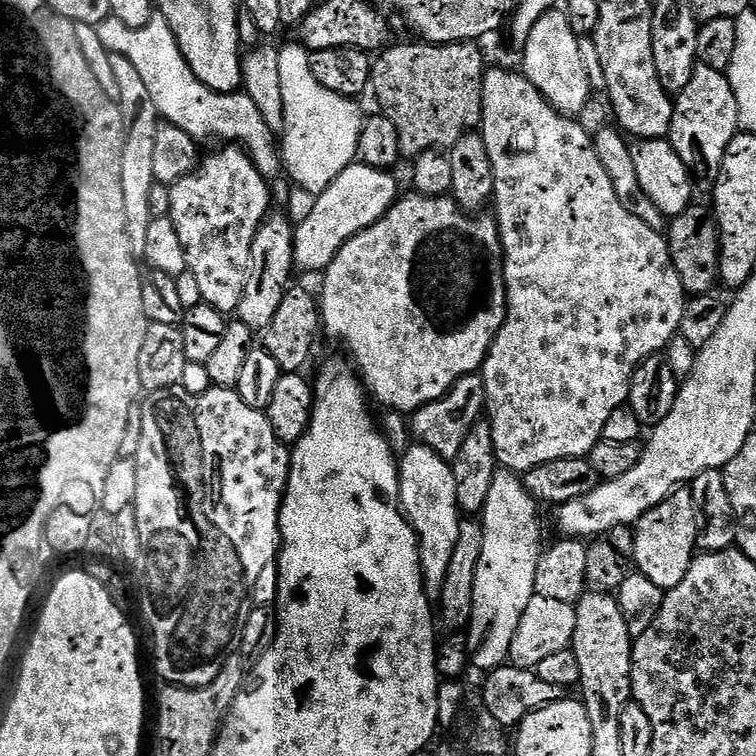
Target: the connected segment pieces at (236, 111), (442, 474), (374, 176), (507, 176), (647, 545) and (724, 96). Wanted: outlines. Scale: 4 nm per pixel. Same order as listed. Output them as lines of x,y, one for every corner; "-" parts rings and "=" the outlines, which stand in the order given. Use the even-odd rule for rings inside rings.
153,13
150,22
140,28
130,28
124,22
108,17
95,31
109,52
123,54
137,67
156,113
163,121
178,126
197,140
219,137
222,142
239,144
266,178
281,173
277,135
264,122
252,98
245,92
214,92
198,82
163,15
=
419,442
405,450
399,457
400,506
408,523
416,532
420,543
420,569
424,575
424,589
429,597
439,597
442,584
446,582
446,572
450,567
450,557
458,542
458,526
462,513
458,506
458,494
454,490
454,470
451,463
442,459
430,446
=
355,162
342,170
327,190
316,196
314,210
306,222
295,225
295,267
304,272
323,273
350,238
366,230
387,214
398,199
396,180
391,171
=
489,67
484,73
484,115
482,117
482,135
486,142
486,154
490,154
490,166
494,170
494,190
492,195
494,197
494,215
496,217
496,225
500,231
500,241
502,242
502,250
504,251
504,285
508,291
508,313
504,319
504,325
498,330
498,334
494,338
494,342
490,346
490,350
484,359
484,366
482,375
484,378
484,389
486,390
486,416
489,426
492,427
494,434
494,450
496,451
496,463
501,469
523,474
534,470
534,466
542,466
542,462
554,462
562,458
570,458
571,456
577,458
587,457
588,451
595,446
597,442
602,439
604,434
604,427
606,426
606,418
610,418
610,414
614,414
614,410
625,407
628,402
628,385
632,383
632,374
635,372
639,364
643,360
663,353
668,347
668,343
678,335
680,330
680,323
682,322
682,310
684,309
684,301
686,293
682,282
678,282
678,270
674,270
674,262
668,253
667,239
657,229
646,226
646,222
642,222
642,218
634,218
634,214
630,214
630,210
626,210
626,206
622,206
622,202
618,202
618,194
614,194
614,184
610,182
610,176
606,174
606,170
602,167
602,162
598,162
598,154
596,153
596,146
594,143
593,133
587,132
586,129
580,125
579,119
571,116
565,116
562,112
557,112
555,108
549,107
545,102
544,96
528,79
519,71
507,72
504,68
=
681,486
671,492
654,510
650,510
634,526
634,561
638,572
660,589
678,586
690,570
694,553
698,548
698,512
692,506
692,493
-
693,551
693,552
692,552
=
697,63
695,70
690,74
690,82
686,82
686,86
681,92
675,93
672,106
672,121
666,137
674,146
678,158
682,158
682,162
692,176
693,181
700,183
701,180
702,183
708,185
715,181
720,174
726,146
730,146
730,142
735,138
739,128
738,106
727,75
718,70
710,70
710,66
705,64

